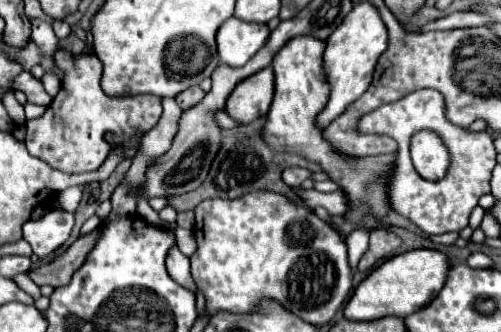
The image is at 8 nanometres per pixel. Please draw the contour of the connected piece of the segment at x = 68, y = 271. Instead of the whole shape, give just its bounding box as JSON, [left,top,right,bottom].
[29,228,99,288]

